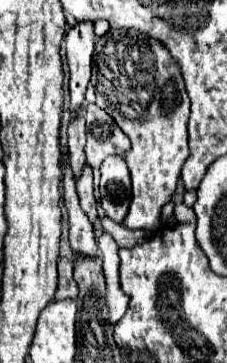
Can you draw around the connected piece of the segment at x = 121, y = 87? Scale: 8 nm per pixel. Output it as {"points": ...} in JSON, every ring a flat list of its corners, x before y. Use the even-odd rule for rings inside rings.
{"points":[[109,31,95,43,91,83,95,85,97,105,105,107,131,139,125,161,133,181,133,199,123,225,127,229,159,227,161,209,171,201,181,177,181,167,189,157,189,97,181,71,157,39,139,35,137,31]]}

